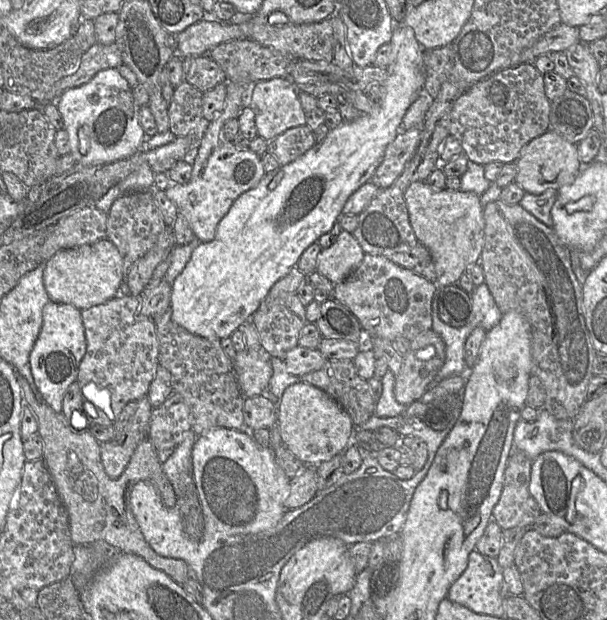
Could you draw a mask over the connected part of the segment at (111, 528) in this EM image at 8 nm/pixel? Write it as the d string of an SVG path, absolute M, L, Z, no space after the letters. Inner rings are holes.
M20 376L18 382L22 395L37 419L37 433L44 442L42 460L68 513L73 543L84 545L103 540L117 547L122 553L143 558L153 568L166 573L175 582L183 584L191 568L182 559L161 556L149 546L127 503L129 488L136 482L147 481L153 485L164 506L173 508L177 505L175 490L163 472L152 442L148 438L140 442L121 476L112 479L106 473L101 460L100 442L91 431L74 432L67 426L64 415L54 411L36 387L30 387L27 380Z

